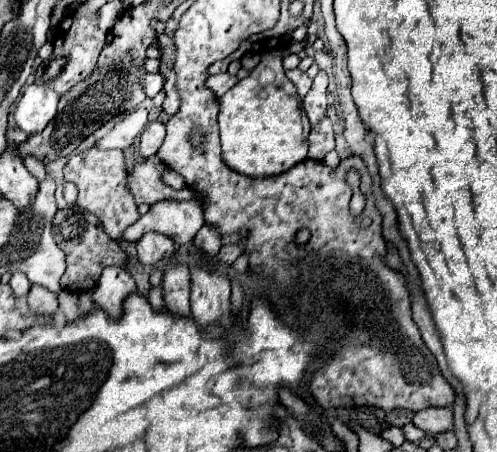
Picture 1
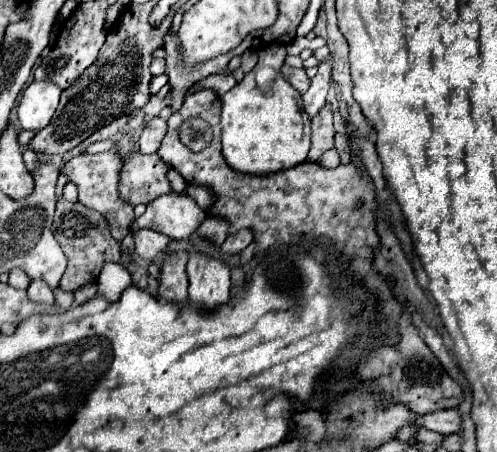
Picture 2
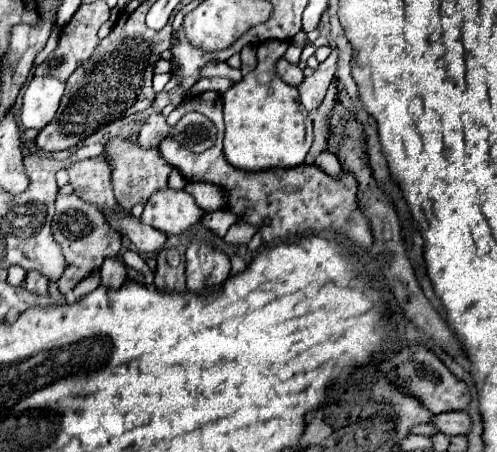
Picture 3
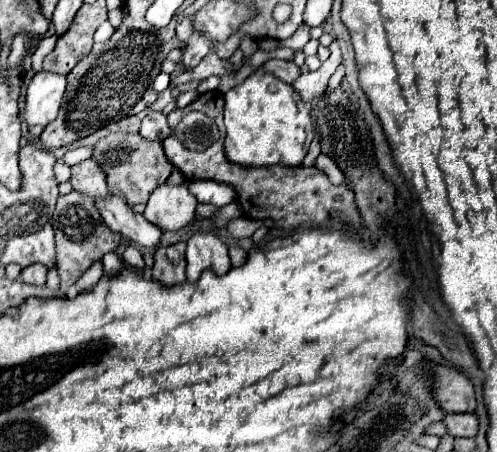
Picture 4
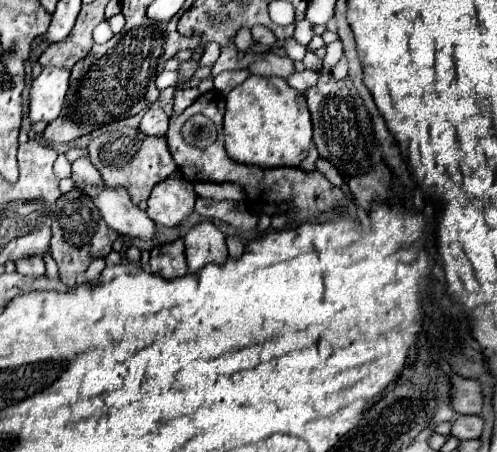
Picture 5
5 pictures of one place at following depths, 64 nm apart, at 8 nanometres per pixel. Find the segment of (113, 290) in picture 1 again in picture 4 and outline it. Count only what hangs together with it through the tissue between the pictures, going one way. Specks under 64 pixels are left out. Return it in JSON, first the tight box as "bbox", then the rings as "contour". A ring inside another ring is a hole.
{"bbox":[102,252,124,274],"contour":[[[116,252],[106,254],[106,256],[102,258],[102,264],[104,264],[104,272],[106,272],[106,274],[116,274],[116,272],[124,266],[122,258],[120,258]]]}

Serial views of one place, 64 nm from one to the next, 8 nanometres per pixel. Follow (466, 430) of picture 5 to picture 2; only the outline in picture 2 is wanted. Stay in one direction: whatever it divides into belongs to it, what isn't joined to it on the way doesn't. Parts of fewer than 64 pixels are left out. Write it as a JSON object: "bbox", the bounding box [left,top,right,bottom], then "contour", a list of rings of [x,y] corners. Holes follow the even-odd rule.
{"bbox":[422,410,462,434],"contour":[[[444,410],[444,412],[432,412],[422,416],[422,426],[428,430],[434,430],[438,434],[458,434],[462,428],[460,412],[458,410]]]}

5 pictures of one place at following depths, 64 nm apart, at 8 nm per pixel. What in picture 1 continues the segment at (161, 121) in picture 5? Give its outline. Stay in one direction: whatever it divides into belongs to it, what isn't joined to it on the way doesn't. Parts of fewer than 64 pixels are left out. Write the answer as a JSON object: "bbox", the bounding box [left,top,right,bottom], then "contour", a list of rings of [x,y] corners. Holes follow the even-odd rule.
{"bbox":[140,120,166,158],"contour":[[[158,120],[150,122],[144,128],[142,136],[140,136],[140,156],[142,158],[148,158],[148,156],[156,154],[158,148],[162,146],[164,136],[166,136],[166,126],[162,122],[158,122]]]}

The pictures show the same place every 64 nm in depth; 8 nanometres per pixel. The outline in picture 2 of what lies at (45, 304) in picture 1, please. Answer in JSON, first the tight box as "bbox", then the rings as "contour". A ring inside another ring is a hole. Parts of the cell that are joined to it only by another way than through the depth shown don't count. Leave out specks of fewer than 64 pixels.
{"bbox":[28,280,54,304],"contour":[[[32,280],[30,286],[28,286],[28,296],[34,302],[44,302],[44,304],[54,302],[54,294],[48,288],[48,284],[44,284],[44,280]]]}

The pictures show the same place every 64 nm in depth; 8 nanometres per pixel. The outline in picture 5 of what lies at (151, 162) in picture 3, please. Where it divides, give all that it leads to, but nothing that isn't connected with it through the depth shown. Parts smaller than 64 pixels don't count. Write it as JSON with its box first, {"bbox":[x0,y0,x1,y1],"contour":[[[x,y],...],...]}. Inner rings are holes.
{"bbox":[88,128,176,204],"contour":[[[120,128],[114,132],[104,132],[88,144],[90,162],[102,174],[106,186],[122,186],[128,190],[134,204],[148,200],[150,190],[164,178],[176,172],[176,162],[168,150],[166,136],[146,136],[140,128]]]}

